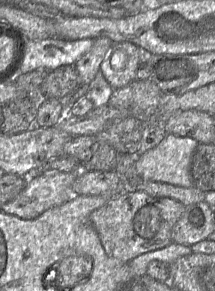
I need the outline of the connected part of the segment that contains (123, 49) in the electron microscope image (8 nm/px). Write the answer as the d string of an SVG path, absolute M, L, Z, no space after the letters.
M113 42L100 66L100 71L113 89L136 80L140 66L140 48L132 42Z

